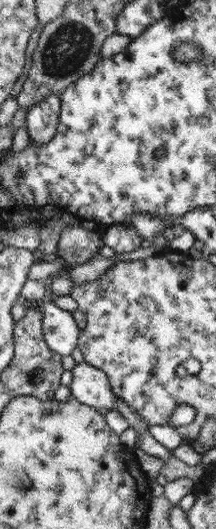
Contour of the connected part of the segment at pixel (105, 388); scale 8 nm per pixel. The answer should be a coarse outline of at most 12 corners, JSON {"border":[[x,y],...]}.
{"border":[[85,362],[74,366],[69,389],[97,410],[115,409],[107,373]]}

